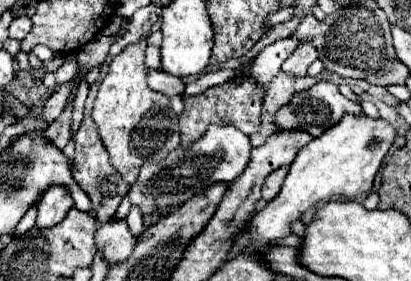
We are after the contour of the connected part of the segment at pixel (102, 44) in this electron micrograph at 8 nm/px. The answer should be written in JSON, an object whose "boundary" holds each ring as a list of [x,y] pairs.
{"boundary":[[[97,34],[91,42],[87,42],[87,46],[83,46],[83,50],[79,50],[79,56],[77,56],[79,58],[79,68],[93,68],[93,66],[103,64],[113,43],[111,38],[115,38],[115,35],[106,37]]]}

